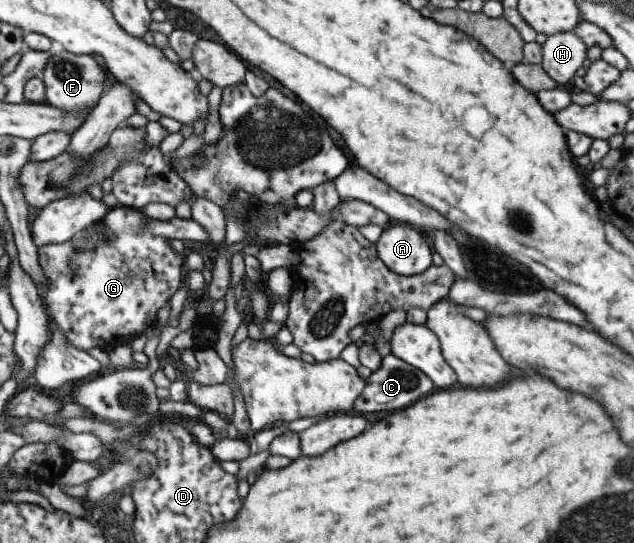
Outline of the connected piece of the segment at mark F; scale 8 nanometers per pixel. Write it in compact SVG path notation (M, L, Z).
M63 51L49 57L42 79L46 94L45 104L72 112L72 110L90 110L99 103L106 90L107 76L93 55Z

